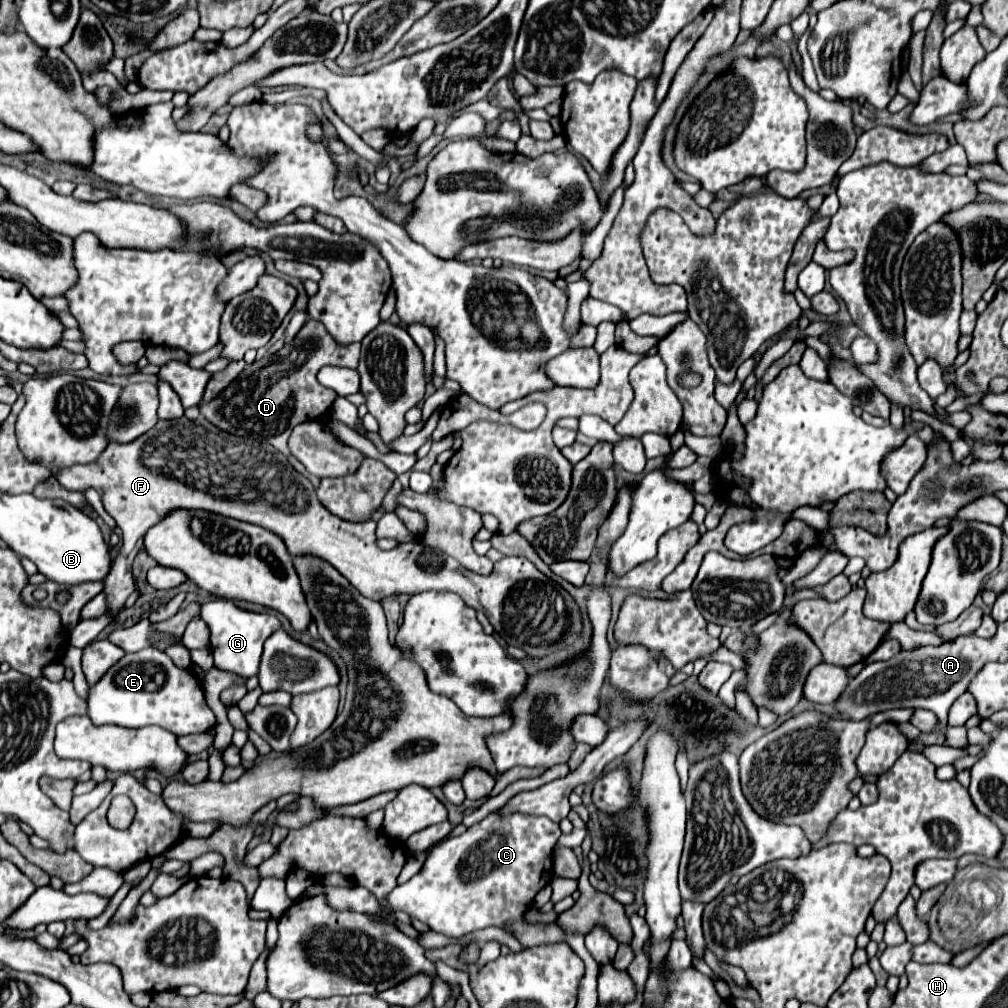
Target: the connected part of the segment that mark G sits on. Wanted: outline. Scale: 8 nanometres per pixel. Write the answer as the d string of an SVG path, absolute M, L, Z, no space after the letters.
M214 600L214 602L202 604L200 616L210 628L210 650L214 654L214 666L220 670L236 672L242 678L256 676L260 654L262 654L262 644L272 632L280 628L280 620L274 614L266 614L266 612L254 614L254 612L240 610L230 600Z

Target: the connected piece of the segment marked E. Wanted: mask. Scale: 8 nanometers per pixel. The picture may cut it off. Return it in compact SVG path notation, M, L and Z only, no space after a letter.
M146 648L118 660L104 678L90 688L88 716L98 726L118 724L142 728L158 724L176 736L208 732L216 726L216 716L206 702L204 688L194 670L174 666L174 662L158 648Z

